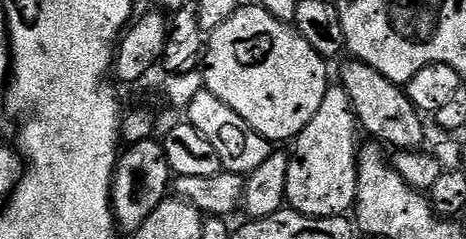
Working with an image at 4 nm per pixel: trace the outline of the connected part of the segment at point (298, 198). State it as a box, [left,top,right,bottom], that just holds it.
[286,86,360,217]

